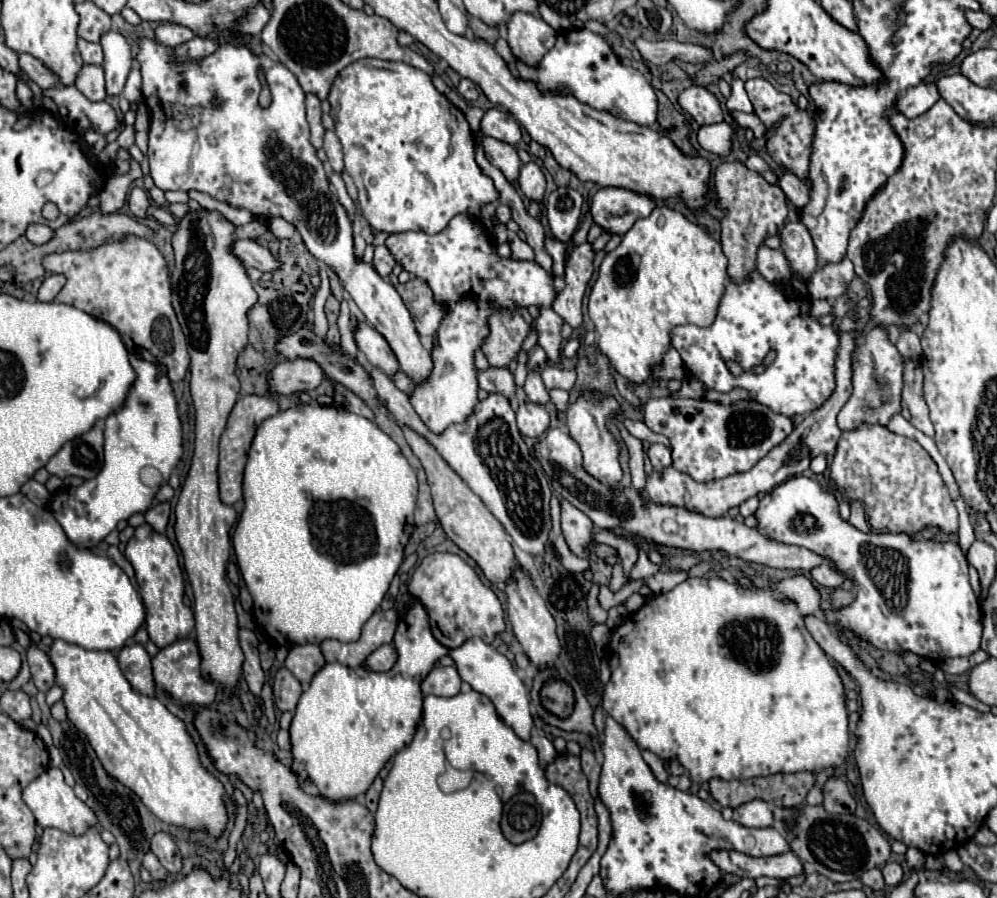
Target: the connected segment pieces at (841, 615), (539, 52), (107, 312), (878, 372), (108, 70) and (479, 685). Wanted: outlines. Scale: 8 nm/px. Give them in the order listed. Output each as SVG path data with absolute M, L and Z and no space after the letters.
M793 477L787 483L771 489L761 501L755 513L757 531L773 541L807 547L821 557L833 561L833 565L847 575L857 593L855 600L840 610L825 610L828 623L841 631L851 631L869 645L893 651L893 653L915 653L919 657L941 663L949 657L967 657L979 649L981 641L981 609L977 597L969 585L967 559L957 543L933 543L913 541L901 533L861 533L851 523L839 517L839 505L835 497L821 489L821 485L809 477Z
M515 13L507 25L507 43L513 55L529 67L537 67L541 57L553 49L557 31L531 13Z
M139 237L123 241L107 241L91 251L65 251L47 255L43 261L51 273L65 275L67 283L55 301L73 305L99 321L113 325L131 355L157 363L167 369L167 377L181 381L189 369L189 353L185 335L171 305L169 271L159 249Z
M875 327L857 337L857 349L853 353L853 393L851 399L837 415L839 429L847 431L855 425L869 421L887 425L889 419L901 411L901 391L903 391L903 357L897 347L889 341L885 329Z
M105 33L101 37L101 47L105 53L105 87L107 95L115 97L121 95L125 79L129 75L133 63L133 51L127 39L121 33Z
M479 637L465 641L465 645L461 645L457 649L451 649L449 657L455 661L455 667L461 675L461 679L465 683L469 683L475 691L487 695L493 701L499 717L517 733L517 737L521 737L523 741L529 741L531 727L533 727L533 717L529 711L529 697L527 697L527 689L525 689L523 681L513 671L509 659L505 655L497 653L491 645L487 645Z

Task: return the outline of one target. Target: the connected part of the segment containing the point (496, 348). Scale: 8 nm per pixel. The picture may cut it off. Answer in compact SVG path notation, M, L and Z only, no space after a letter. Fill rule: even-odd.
M499 311L489 317L489 337L483 343L483 353L491 367L507 367L513 359L517 361L521 345L527 339L531 325L521 317L521 313Z

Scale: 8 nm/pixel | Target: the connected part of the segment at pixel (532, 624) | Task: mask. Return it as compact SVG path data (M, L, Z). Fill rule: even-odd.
M523 569L515 571L515 581L505 585L505 593L507 593L507 613L509 613L509 621L513 625L515 637L521 643L525 655L529 657L529 661L537 667L537 669L545 669L551 667L561 651L561 643L557 639L555 633L555 621L551 617L551 613L545 607L545 601L541 599L539 591L535 589L531 575Z

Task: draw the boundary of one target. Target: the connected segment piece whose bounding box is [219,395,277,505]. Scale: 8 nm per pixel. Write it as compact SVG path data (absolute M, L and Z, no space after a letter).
M249 395L243 397L235 403L229 421L227 421L227 429L221 435L221 445L219 445L219 491L221 491L221 501L225 505L233 505L235 501L239 501L243 497L241 493L241 481L243 481L243 467L245 467L245 453L255 437L255 427L277 413L277 403L267 399L267 397L257 397L257 395Z

